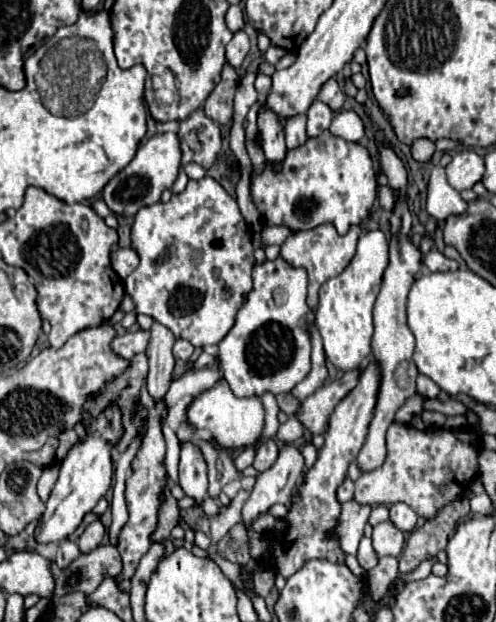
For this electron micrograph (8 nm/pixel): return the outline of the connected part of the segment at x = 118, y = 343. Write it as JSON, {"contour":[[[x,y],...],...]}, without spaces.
{"contour":[[[138,329],[138,331],[130,331],[122,337],[116,337],[112,341],[112,349],[116,355],[120,355],[124,359],[132,359],[136,353],[146,351],[148,343],[150,343],[150,331]]]}

